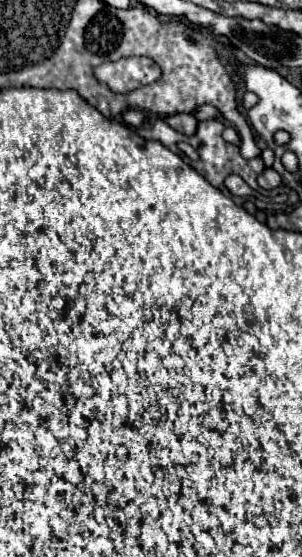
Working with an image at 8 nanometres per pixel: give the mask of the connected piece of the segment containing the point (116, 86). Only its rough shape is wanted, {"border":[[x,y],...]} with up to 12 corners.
{"border":[[126,57],[96,67],[112,91],[156,81],[160,67],[148,57]]}

